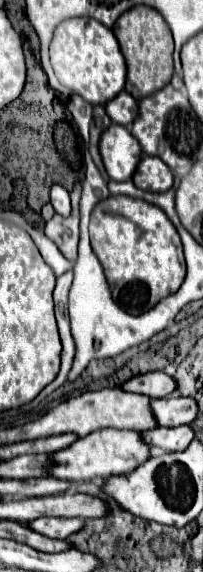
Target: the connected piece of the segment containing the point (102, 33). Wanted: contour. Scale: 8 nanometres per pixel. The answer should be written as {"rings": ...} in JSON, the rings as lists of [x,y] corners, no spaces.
{"rings":[[[78,16],[60,22],[50,42],[50,64],[60,84],[80,94],[90,104],[104,104],[124,88],[126,64],[118,40],[112,34],[112,28],[94,18]]]}

